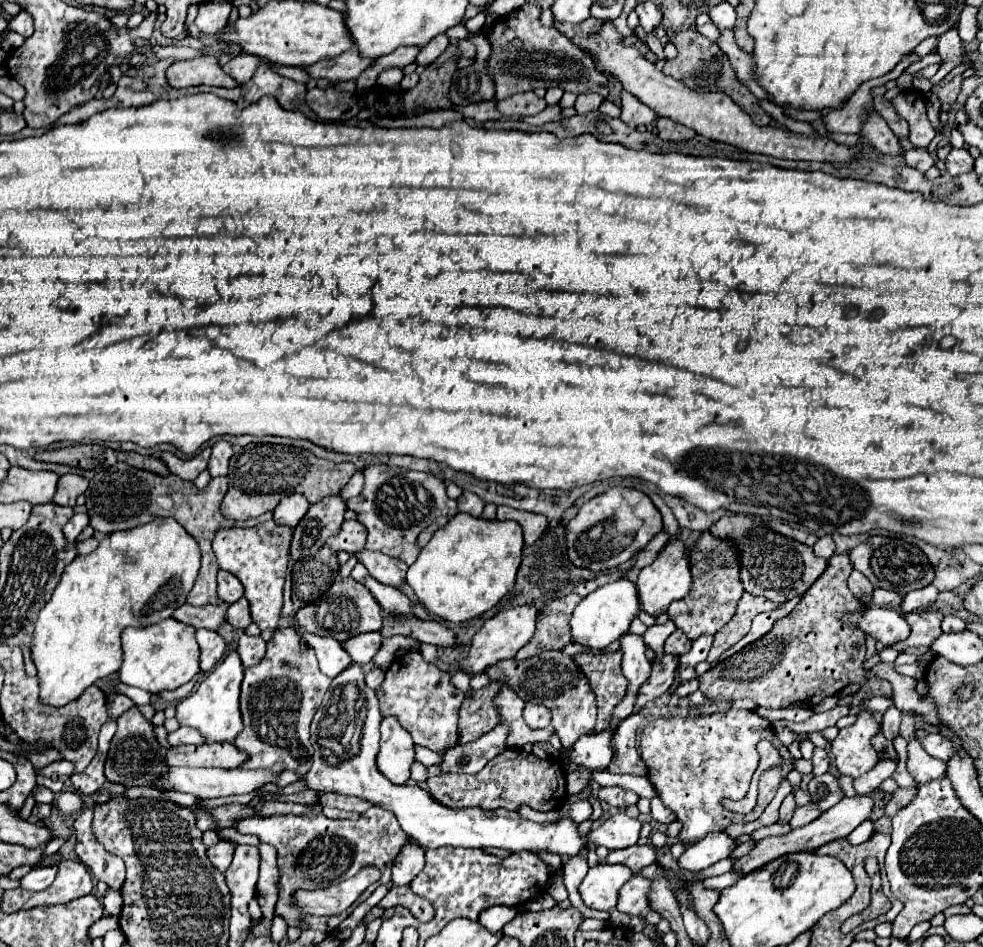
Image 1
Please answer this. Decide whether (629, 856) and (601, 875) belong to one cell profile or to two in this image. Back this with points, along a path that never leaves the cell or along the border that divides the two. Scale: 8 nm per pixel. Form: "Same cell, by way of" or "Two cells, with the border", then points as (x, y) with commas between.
Two cells, with the border (601, 863), (626, 865), (630, 870), (632, 870), (632, 872), (635, 875)

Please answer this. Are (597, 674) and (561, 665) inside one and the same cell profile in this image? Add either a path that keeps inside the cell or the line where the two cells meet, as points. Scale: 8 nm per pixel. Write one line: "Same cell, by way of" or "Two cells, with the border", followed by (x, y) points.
Two cells, with the border (572, 656), (574, 662), (580, 667), (580, 670), (584, 673), (584, 676), (588, 679), (588, 682), (592, 687), (593, 693), (596, 695), (596, 730)

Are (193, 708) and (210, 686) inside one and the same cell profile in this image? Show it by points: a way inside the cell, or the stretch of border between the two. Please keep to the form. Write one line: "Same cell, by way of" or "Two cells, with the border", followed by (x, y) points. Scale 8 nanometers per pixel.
Same cell, by way of (217, 705)

